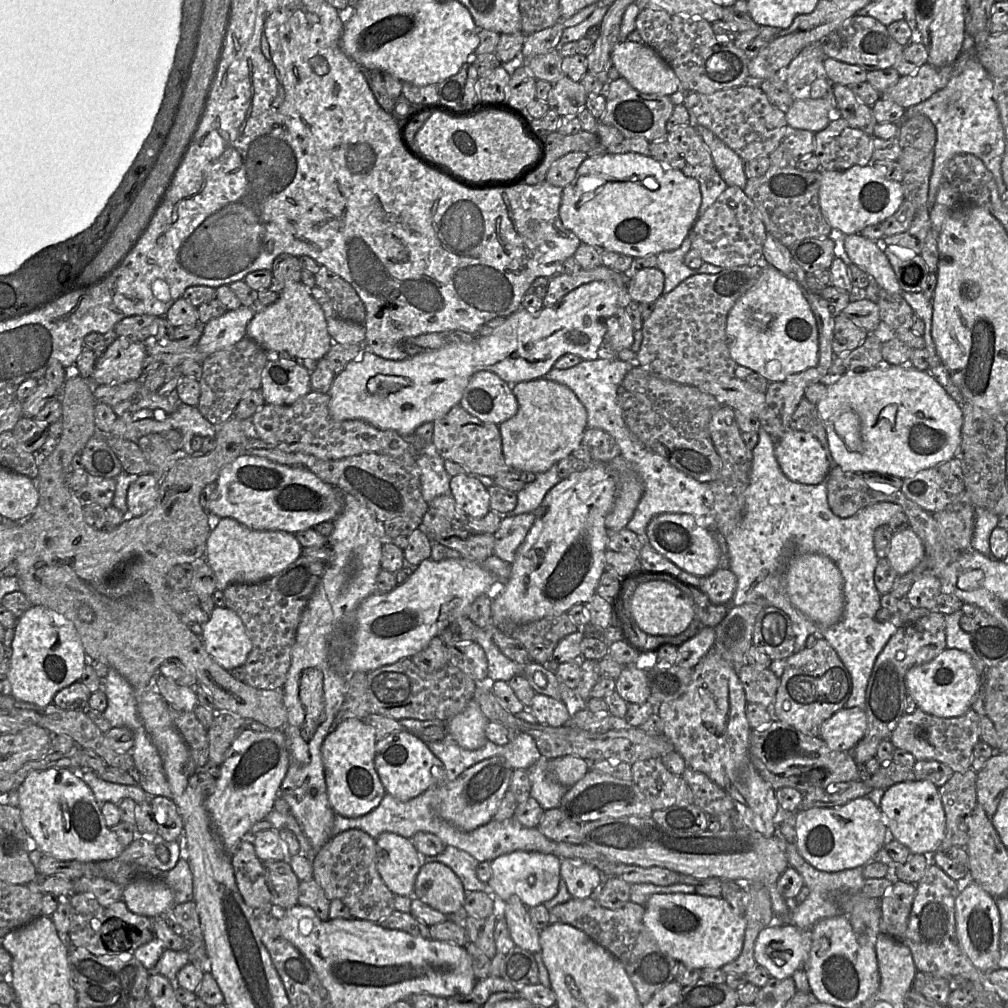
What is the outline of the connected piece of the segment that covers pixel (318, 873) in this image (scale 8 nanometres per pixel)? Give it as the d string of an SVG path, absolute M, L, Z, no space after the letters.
M349 829L333 835L313 856L313 879L323 889L328 900L339 899L354 919L380 922L393 911L395 895L389 890L376 868L376 841L361 829Z

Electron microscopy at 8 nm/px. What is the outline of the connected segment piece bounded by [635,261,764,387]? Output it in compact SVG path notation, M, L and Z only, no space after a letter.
M761 261L755 265L723 268L717 274L695 274L671 292L662 294L654 303L650 317L643 321L643 339L636 353L636 364L672 381L694 387L721 377L735 377L737 363L730 356L725 332L727 315L736 300L755 284L763 265L764 261Z

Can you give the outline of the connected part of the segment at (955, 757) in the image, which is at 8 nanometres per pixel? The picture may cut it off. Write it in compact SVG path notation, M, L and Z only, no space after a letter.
M918 708L913 714L905 714L900 719L889 739L895 748L911 753L916 761L935 760L949 766L954 772L964 772L971 768L974 747L981 741L979 719L980 716L971 708L962 716L954 718L933 716Z

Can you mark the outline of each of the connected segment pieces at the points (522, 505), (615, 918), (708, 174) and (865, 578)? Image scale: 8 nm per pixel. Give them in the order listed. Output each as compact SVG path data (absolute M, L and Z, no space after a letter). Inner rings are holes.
M554 464L549 470L537 474L534 482L525 484L524 488L517 492L517 505L515 509L501 515L506 517L536 512L547 493L561 480L558 475L557 464Z
M590 897L571 898L549 910L549 924L569 924L610 951L623 964L639 1001L645 1005L657 991L675 979L678 961L659 947L644 925L644 913L645 906L630 901L620 909L608 909Z
M686 163L682 169L684 175L695 178L700 184L702 201L699 217L714 204L719 195L728 187L717 168L713 166L691 165Z
M761 424L758 431L759 441L754 449L750 483L745 491L744 516L731 534L725 535L728 553L729 569L737 578L737 587L731 600L733 606L741 606L752 602L765 602L783 610L791 619L796 636L794 653L806 648L808 636L818 634L824 638L835 650L852 679L852 693L844 708L865 709L866 689L868 681L881 651L889 639L896 633L896 621L879 622L876 613L881 608L881 594L874 583L874 573L879 558L874 548L874 532L881 525L887 525L892 516L903 512L900 505L891 502L879 502L859 510L848 518L836 516L828 505L827 483L823 481L817 485L806 485L791 481L782 472L775 457L776 440ZM807 553L817 553L830 558L839 568L844 582L845 605L843 615L838 623L825 629L818 626L792 605L786 589L786 578L789 571L789 557L795 561Z

